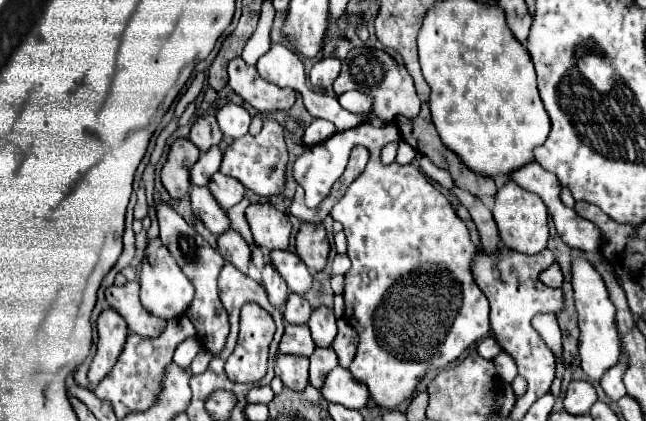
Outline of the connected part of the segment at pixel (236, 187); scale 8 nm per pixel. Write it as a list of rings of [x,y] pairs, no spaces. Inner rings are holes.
[[[215,173],[207,187],[223,209],[229,209],[229,207],[237,205],[245,195],[243,185],[237,179],[233,179],[229,175],[223,175],[223,173]]]

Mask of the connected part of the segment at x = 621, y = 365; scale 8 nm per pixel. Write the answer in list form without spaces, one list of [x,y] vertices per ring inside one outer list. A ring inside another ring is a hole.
[[[621,351],[621,357],[617,361],[617,365],[613,365],[603,377],[601,377],[601,387],[605,389],[605,393],[609,395],[611,401],[619,401],[627,391],[623,385],[623,373],[627,371],[627,355]]]

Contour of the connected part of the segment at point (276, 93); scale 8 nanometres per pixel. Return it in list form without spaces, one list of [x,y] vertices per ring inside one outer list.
[[[241,57],[229,63],[229,85],[259,113],[289,111],[295,103],[295,91],[285,87],[279,89],[259,77],[257,69],[247,65]]]

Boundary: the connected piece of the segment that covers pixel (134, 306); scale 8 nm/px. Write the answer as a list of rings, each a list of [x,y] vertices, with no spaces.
[[[129,281],[123,287],[109,287],[105,291],[107,303],[127,321],[131,333],[141,337],[159,337],[165,329],[165,319],[155,319],[155,315],[147,313],[139,303],[139,283]]]

